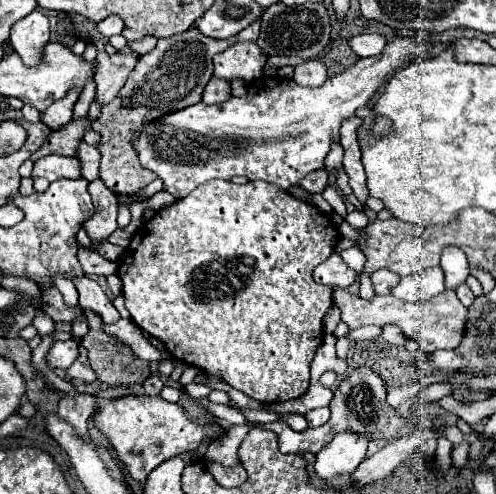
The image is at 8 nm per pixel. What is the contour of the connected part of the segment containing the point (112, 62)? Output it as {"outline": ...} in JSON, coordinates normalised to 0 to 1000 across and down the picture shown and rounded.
{"outline":[[[159,75],[171,87],[188,87],[196,95],[196,148],[192,148],[192,168],[196,168],[196,200],[200,213],[220,209],[228,196],[236,196],[236,184],[248,176],[260,144],[268,144],[272,128],[276,128],[276,111],[272,107],[232,107],[232,111],[216,111],[212,103],[212,83],[204,75],[183,79],[183,75]]]}

